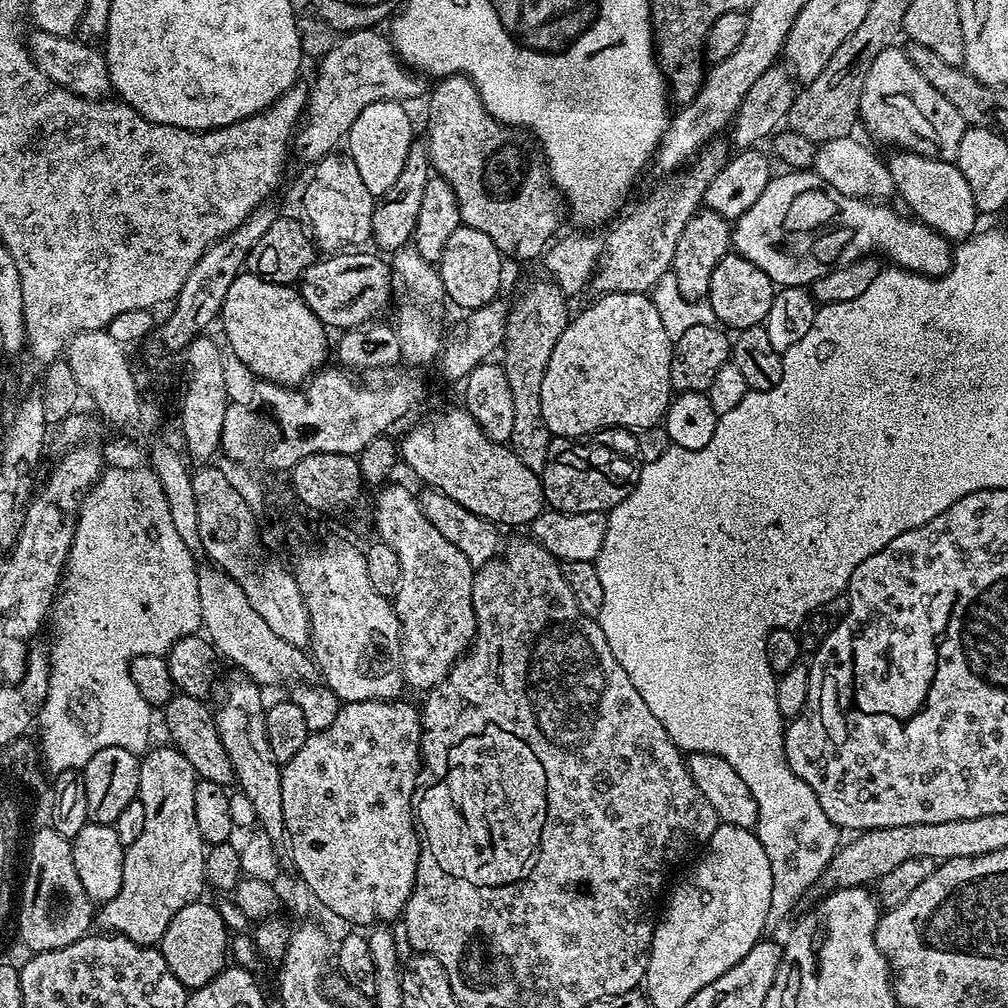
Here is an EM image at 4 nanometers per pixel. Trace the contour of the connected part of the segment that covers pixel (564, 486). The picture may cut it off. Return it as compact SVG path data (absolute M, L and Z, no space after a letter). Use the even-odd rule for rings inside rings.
M552 436L546 450L546 462L539 473L544 485L544 499L549 509L570 514L607 513L616 508L634 490L637 465L608 448L595 448L592 442L581 442L567 436Z

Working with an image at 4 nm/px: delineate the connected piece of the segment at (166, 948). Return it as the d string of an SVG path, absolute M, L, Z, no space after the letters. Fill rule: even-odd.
M199 899L182 906L182 910L170 918L170 926L166 926L166 934L162 934L158 945L162 958L166 958L166 966L170 966L170 974L189 990L206 986L229 963L228 928L224 925L224 916L214 905L204 903Z

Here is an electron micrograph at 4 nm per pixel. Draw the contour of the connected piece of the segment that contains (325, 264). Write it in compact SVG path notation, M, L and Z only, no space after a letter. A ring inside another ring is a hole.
M340 250L317 259L298 281L301 298L329 329L347 330L359 324L373 323L388 308L394 292L394 277L387 259L379 260L377 253L366 250Z

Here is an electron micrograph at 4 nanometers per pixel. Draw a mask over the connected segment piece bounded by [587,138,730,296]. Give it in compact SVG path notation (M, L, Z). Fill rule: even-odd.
M724 138L707 141L687 167L669 175L665 179L668 181L658 185L629 216L622 220L617 219L611 225L613 228L608 234L608 240L606 236L603 241L596 271L588 282L589 293L596 296L605 296L608 292L648 294L653 291L661 277L669 273L674 258L674 246L678 246L678 238L682 230L686 230L686 222L690 222L690 218L701 211L706 186L714 182L714 174L718 174L718 170L722 170L722 166L729 162L729 141L720 139Z

